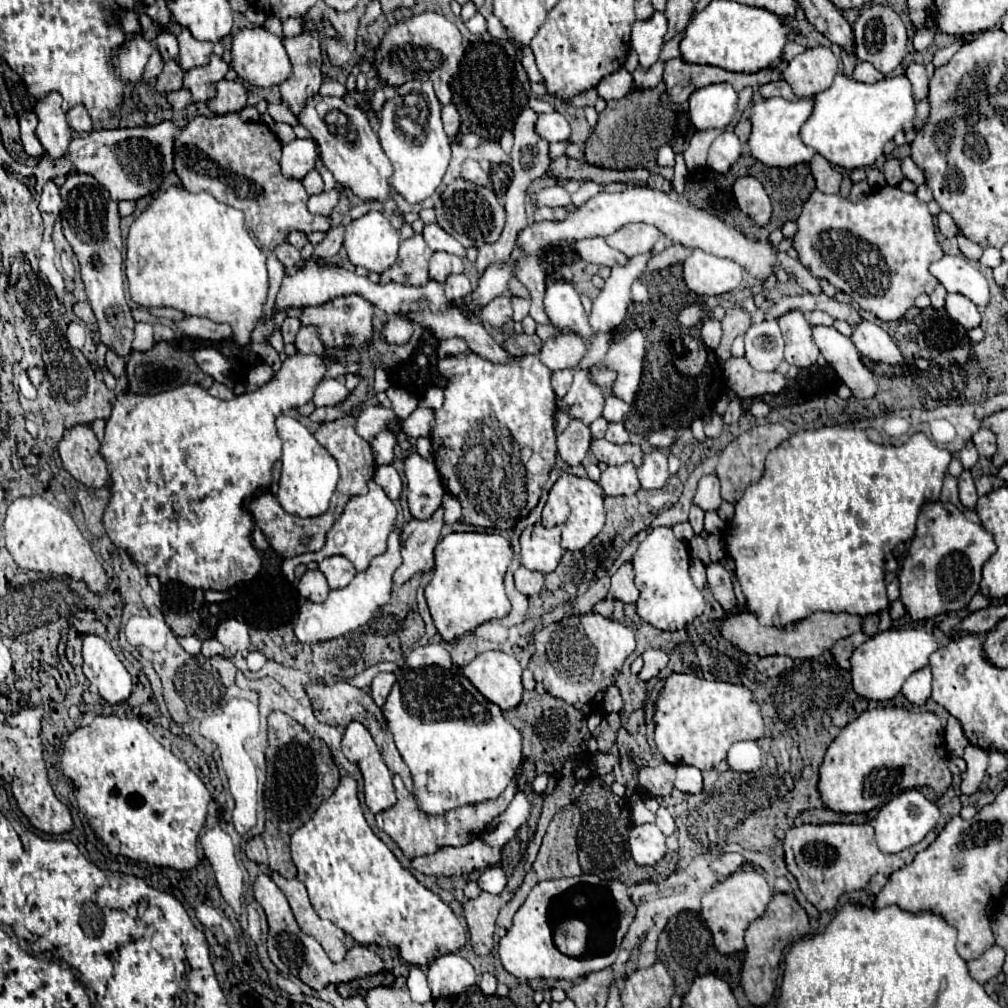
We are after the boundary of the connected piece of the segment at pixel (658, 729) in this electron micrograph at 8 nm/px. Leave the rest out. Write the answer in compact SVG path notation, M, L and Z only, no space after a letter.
M671 674L655 700L655 746L671 764L689 764L699 770L711 770L725 760L727 750L737 740L759 740L763 736L763 716L751 690L743 684L705 680L693 674Z

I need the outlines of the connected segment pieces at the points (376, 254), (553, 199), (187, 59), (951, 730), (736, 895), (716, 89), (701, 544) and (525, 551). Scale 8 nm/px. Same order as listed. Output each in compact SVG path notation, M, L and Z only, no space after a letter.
M373 210L347 226L343 246L355 266L381 274L397 258L399 234L387 222L383 212Z
M563 186L545 188L543 192L539 192L539 198L537 198L537 206L555 208L555 206L567 206L567 204L571 204L571 200L569 200L569 192Z
M183 28L181 34L177 36L179 40L179 66L183 70L191 70L195 66L205 66L209 62L209 56L213 54L213 44L211 42L201 42L197 38L193 38L193 34Z
M949 716L947 728L945 728L945 746L947 746L949 754L951 756L963 756L963 750L965 750L967 744L969 744L969 740L963 734L963 728L961 728L959 720Z
M743 868L743 870L735 872L727 880L719 882L711 892L707 892L701 900L703 902L701 914L703 914L709 930L713 932L715 948L727 956L741 952L745 948L743 934L745 934L747 926L765 914L765 908L771 902L771 898L773 898L773 888L767 884L763 874L753 868Z
M719 82L695 90L689 98L689 116L697 130L723 130L733 122L739 96L731 84Z
M693 536L689 540L689 550L691 550L691 556L699 558L705 566L711 564L711 558L709 558L709 552L707 552L707 544L705 544L703 536Z
M541 524L527 526L521 534L521 566L539 570L543 574L553 572L565 550L561 548L561 530L543 528Z

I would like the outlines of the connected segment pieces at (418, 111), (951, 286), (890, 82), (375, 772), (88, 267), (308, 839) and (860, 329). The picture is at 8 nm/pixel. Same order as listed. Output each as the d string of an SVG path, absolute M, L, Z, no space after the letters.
M411 80L397 86L393 98L381 108L381 128L377 134L383 152L393 164L391 186L411 204L431 196L441 184L451 158L449 138L441 122L441 102L435 96L431 80Z
M961 254L943 256L939 262L933 262L931 274L947 288L947 292L963 294L973 304L983 308L991 302L987 278Z
M837 74L833 84L815 96L815 110L801 130L803 142L815 148L833 166L855 170L867 168L883 154L883 146L903 130L909 132L915 120L915 98L911 82L905 74L887 76L875 84L855 82L845 74Z
M351 722L343 734L341 750L345 758L361 768L365 780L365 804L371 812L387 810L395 804L393 778L387 764L381 758L369 730L361 722Z
M69 174L67 182L61 186L63 210L61 224L63 234L73 246L79 260L81 278L85 282L87 300L95 312L101 342L115 354L129 354L133 340L133 316L123 294L123 258L121 258L121 230L117 204L109 198L107 190L87 174Z
M341 778L335 792L293 832L291 856L299 870L297 878L307 886L317 914L331 920L355 942L397 948L401 958L413 966L425 966L465 946L465 928L451 906L403 868L389 846L369 828L357 798L355 778Z
M863 320L857 328L853 328L853 344L863 356L873 362L883 362L891 366L905 364L905 358L895 340L873 322Z

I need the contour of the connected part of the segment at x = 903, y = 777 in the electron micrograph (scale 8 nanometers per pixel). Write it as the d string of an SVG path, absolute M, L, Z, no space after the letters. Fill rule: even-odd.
M895 706L873 708L849 722L831 742L819 766L817 790L823 804L835 812L869 812L889 802L901 790L929 786L939 796L951 786L941 722L933 712Z

